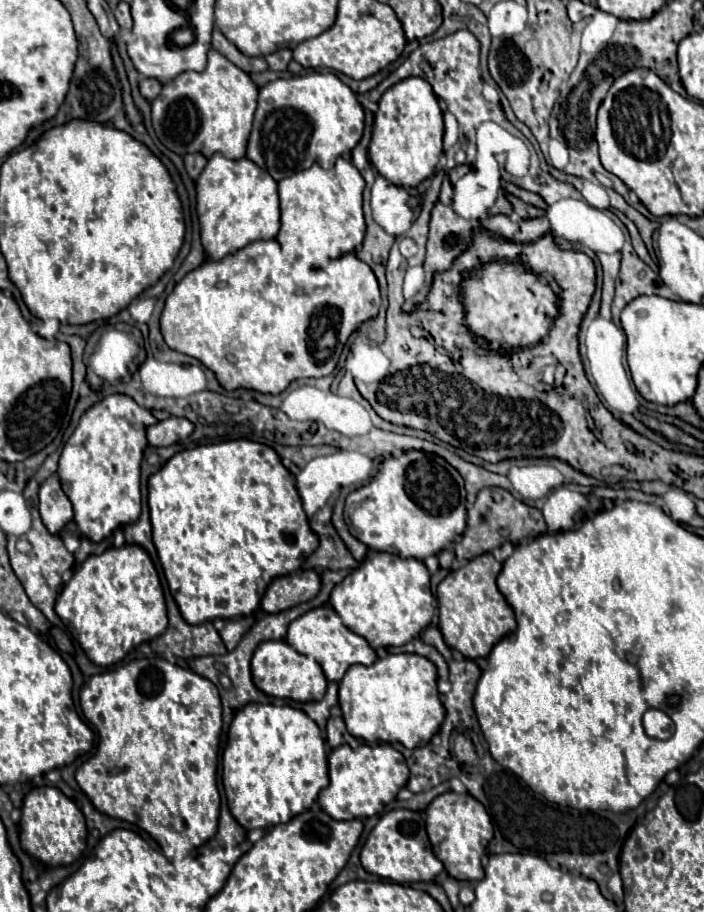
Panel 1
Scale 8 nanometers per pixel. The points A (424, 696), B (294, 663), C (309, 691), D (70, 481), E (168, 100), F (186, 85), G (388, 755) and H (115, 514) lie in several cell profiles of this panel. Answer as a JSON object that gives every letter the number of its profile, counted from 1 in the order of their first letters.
{"A":1,"B":2,"C":2,"D":3,"E":4,"F":4,"G":5,"H":3}

